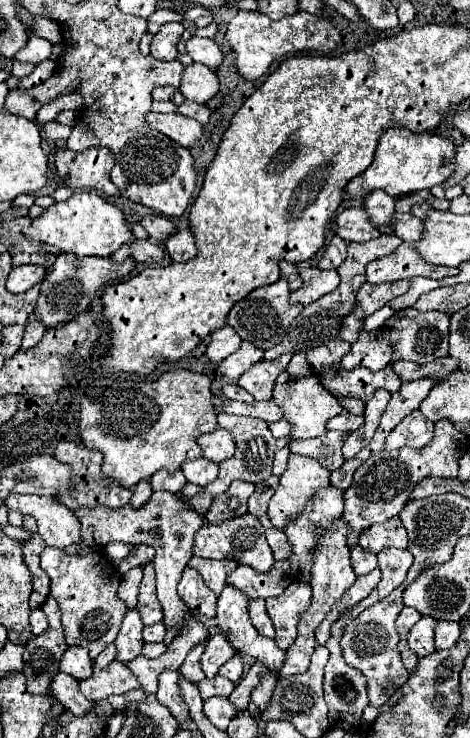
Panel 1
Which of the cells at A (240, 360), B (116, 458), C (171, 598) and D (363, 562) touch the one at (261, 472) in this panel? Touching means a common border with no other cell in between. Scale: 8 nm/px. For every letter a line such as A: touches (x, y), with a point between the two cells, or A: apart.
A: apart
B: touches (216, 419)
C: touches (196, 511)
D: apart

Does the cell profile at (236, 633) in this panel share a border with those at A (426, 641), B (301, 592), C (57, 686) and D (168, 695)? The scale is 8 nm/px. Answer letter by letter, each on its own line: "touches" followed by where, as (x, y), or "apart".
A: apart
B: touches (278, 645)
C: apart
D: apart

